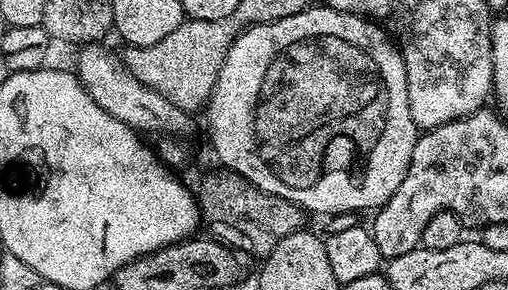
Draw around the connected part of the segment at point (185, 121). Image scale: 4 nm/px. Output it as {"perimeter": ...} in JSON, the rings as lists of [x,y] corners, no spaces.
{"perimeter":[[[88,42],[78,49],[79,57],[73,65],[79,81],[85,86],[87,93],[113,118],[125,122],[140,133],[160,132],[163,138],[184,138],[194,130],[192,113],[181,110],[169,102],[160,92],[145,86],[124,65],[120,53],[110,52],[103,42]]]}

